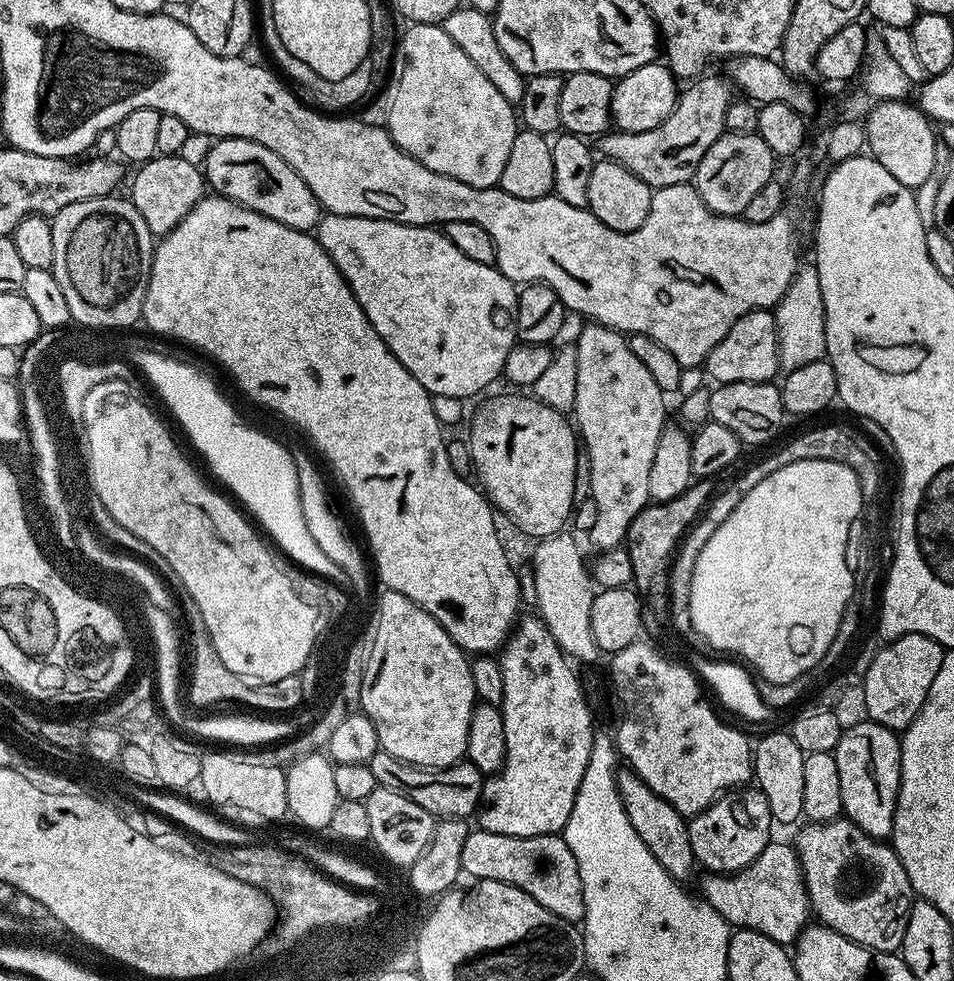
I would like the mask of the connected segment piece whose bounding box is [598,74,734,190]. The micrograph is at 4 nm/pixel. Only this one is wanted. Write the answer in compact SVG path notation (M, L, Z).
M704 74L693 79L685 87L689 88L685 92L683 89L679 93L672 113L661 124L654 126L654 130L642 130L641 132L609 130L605 132L598 140L599 155L605 160L613 160L618 166L630 170L630 174L642 178L642 182L646 182L653 190L689 183L695 177L698 162L702 162L702 158L706 158L706 150L710 150L710 146L714 146L714 142L718 142L718 138L724 135L726 110L734 99L733 85L723 75L720 75L721 77L708 75Z

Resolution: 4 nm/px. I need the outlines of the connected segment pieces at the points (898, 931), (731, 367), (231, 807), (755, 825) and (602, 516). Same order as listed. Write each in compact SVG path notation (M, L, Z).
M839 816L834 820L821 822L808 822L806 826L800 828L802 825L799 821L794 823L784 823L780 826L780 836L783 843L791 843L796 849L797 855L800 857L801 868L804 871L804 882L808 890L809 907L811 913L816 916L821 925L828 929L834 929L835 932L842 934L844 937L850 938L858 946L863 948L871 948L874 952L890 952L895 953L897 950L904 947L904 935L906 934L906 922L908 921L908 912L911 910L914 903L914 893L912 890L912 883L906 874L906 870L902 866L902 862L898 858L896 851L892 849L891 843L885 842L880 838L873 838L861 833L860 827L848 817Z
M766 308L742 314L742 318L738 318L738 322L730 326L730 330L726 330L726 338L722 338L722 342L718 342L714 350L710 350L702 368L707 379L716 380L712 382L717 385L771 381L772 375L781 371L775 315Z
M205 751L200 757L198 784L204 787L209 802L217 804L229 821L241 826L272 824L289 815L284 773L285 769L276 764L243 760L240 756L227 756L224 752Z
M721 798L710 808L704 808L687 821L692 859L697 865L709 868L712 874L741 872L770 843L768 831L774 821L767 806L735 808L728 798Z
M588 322L585 325L585 328L580 332L580 337L574 341L576 361L578 362L578 382L576 383L572 412L574 413L574 424L578 429L579 439L582 441L583 451L584 448L588 451L588 488L590 490L588 492L590 493L592 503L597 506L597 517L593 528L586 534L586 540L589 540L597 548L597 553L603 554L612 548L621 547L625 543L628 527L632 525L637 514L648 507L650 503L648 495L650 490L650 466L654 458L654 450L659 446L660 435L666 428L666 425L664 425L664 400L666 400L666 396L665 393L660 391L658 382L654 382L654 377L650 375L650 370L646 370L644 363L637 358L635 347L631 343L628 345L629 337L625 333L617 332L615 328L607 328L604 324L595 322Z

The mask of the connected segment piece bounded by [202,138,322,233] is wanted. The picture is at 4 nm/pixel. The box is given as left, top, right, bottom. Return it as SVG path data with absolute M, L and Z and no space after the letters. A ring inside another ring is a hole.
M220 138L213 144L216 145L209 150L208 157L202 160L202 171L207 187L215 195L224 196L227 200L232 200L234 203L242 205L243 208L248 208L251 212L257 212L271 220L277 220L279 224L284 224L299 232L311 233L320 223L322 209L314 198L310 186L306 186L306 182L302 182L299 174L285 160L278 158L278 154L274 154L274 150L266 150L266 146L246 138Z

